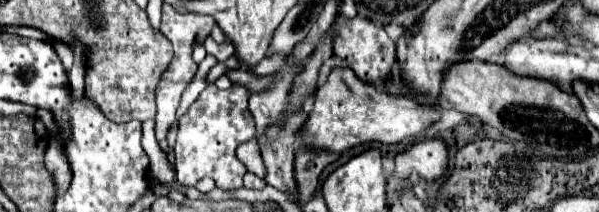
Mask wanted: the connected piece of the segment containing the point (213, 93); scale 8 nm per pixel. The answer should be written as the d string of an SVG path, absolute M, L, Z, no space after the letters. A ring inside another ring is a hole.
M207 85L191 109L179 119L175 143L177 183L193 187L201 177L211 177L219 189L239 189L243 185L243 175L247 169L235 157L235 149L253 139L257 133L253 115L247 109L247 99L249 91L245 87L233 85L231 89L221 91L215 85Z

